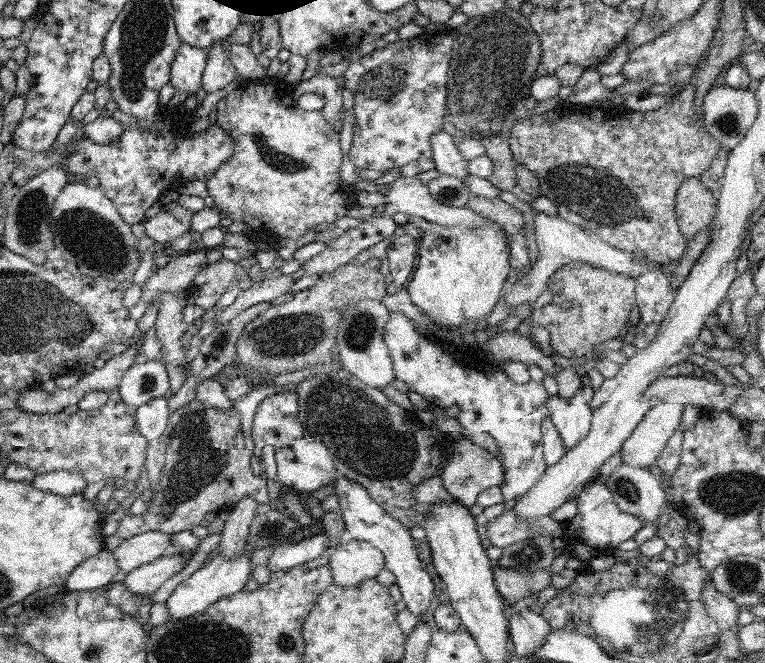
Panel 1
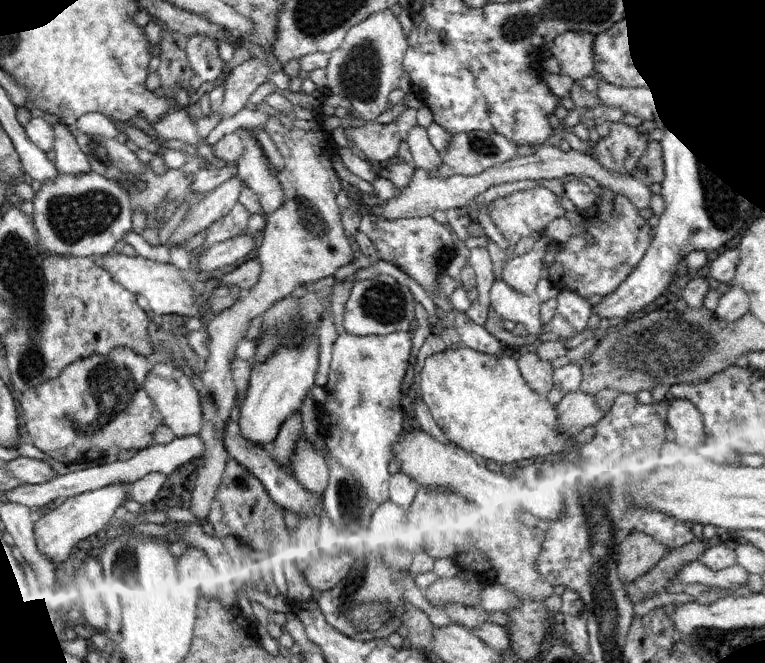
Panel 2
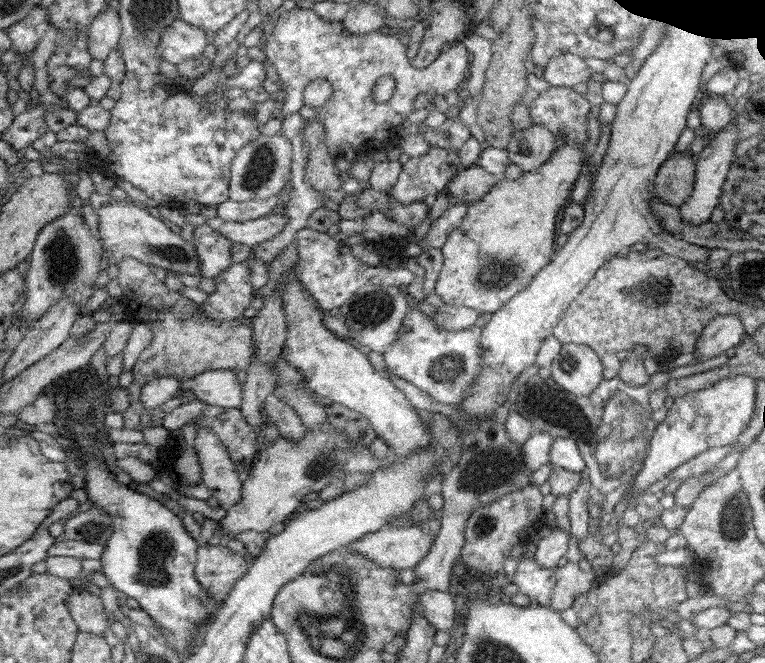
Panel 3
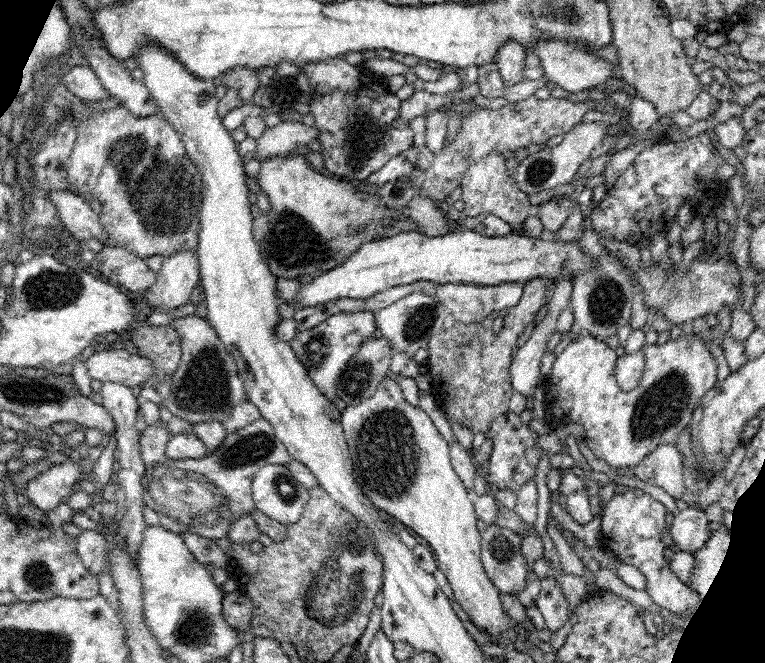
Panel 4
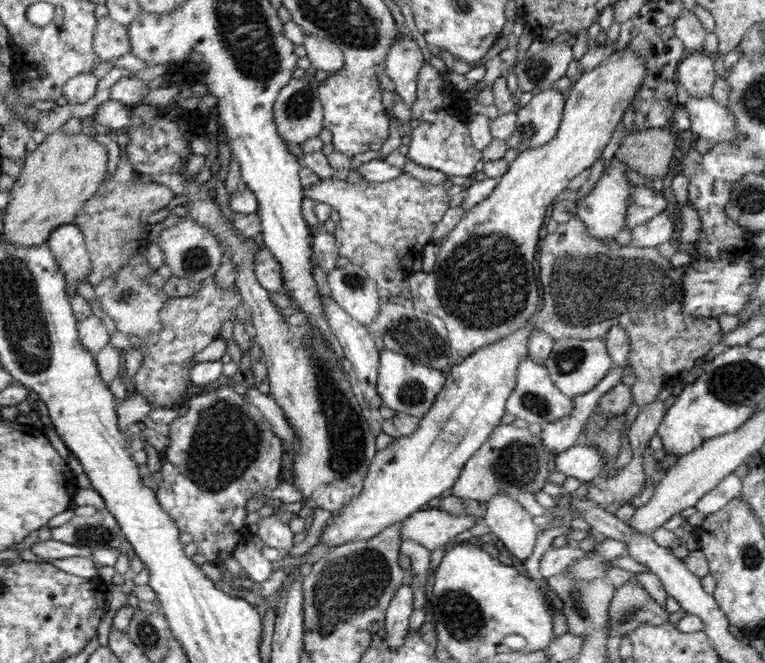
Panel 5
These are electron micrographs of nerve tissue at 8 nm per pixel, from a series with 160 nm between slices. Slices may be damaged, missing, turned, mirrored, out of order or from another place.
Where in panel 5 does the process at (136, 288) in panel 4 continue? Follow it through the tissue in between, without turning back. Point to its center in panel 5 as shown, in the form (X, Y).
(421, 559)

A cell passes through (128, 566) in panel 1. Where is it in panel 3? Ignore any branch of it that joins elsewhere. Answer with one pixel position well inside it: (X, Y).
(81, 550)

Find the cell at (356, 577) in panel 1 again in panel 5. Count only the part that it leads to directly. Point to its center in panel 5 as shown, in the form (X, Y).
(432, 528)

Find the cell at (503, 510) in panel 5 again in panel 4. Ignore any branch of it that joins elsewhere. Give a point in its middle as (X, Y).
(120, 367)

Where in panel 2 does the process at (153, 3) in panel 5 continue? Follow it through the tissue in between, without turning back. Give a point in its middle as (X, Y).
(573, 52)

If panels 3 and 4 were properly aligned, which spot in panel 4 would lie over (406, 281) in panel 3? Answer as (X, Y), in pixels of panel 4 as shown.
(417, 362)

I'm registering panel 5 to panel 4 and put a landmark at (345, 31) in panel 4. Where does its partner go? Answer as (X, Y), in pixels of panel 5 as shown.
(140, 504)

